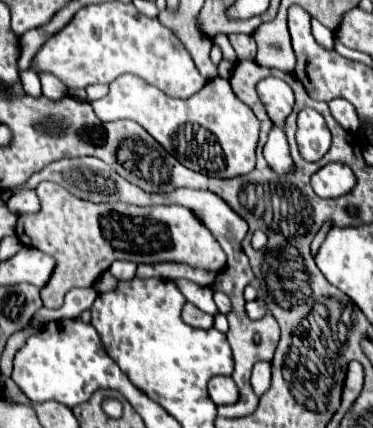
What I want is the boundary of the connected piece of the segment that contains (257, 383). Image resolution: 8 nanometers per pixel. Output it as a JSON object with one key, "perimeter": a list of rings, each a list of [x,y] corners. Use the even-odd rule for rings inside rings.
{"perimeter":[[[258,362],[252,370],[252,388],[258,396],[262,396],[270,386],[270,362]]]}

